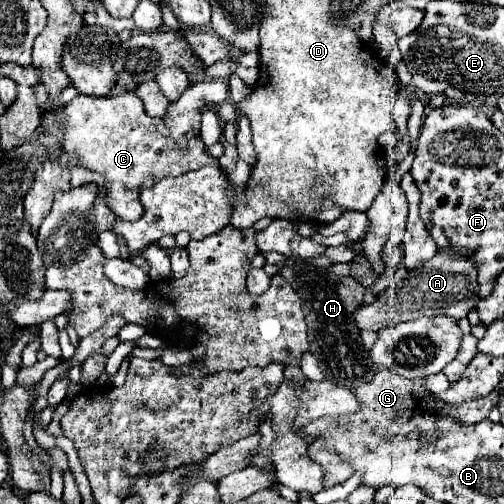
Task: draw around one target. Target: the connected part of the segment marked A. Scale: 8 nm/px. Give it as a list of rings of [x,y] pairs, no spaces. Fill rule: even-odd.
[[[436,252],[432,260],[426,264],[418,266],[416,270],[408,272],[408,276],[398,282],[388,286],[384,292],[378,294],[376,302],[370,306],[360,306],[354,314],[356,324],[360,330],[382,330],[384,326],[396,326],[404,320],[414,318],[416,314],[428,310],[460,310],[460,316],[468,314],[470,308],[476,308],[478,298],[476,298],[476,270],[472,270],[472,262],[468,258],[448,258],[444,252]]]

